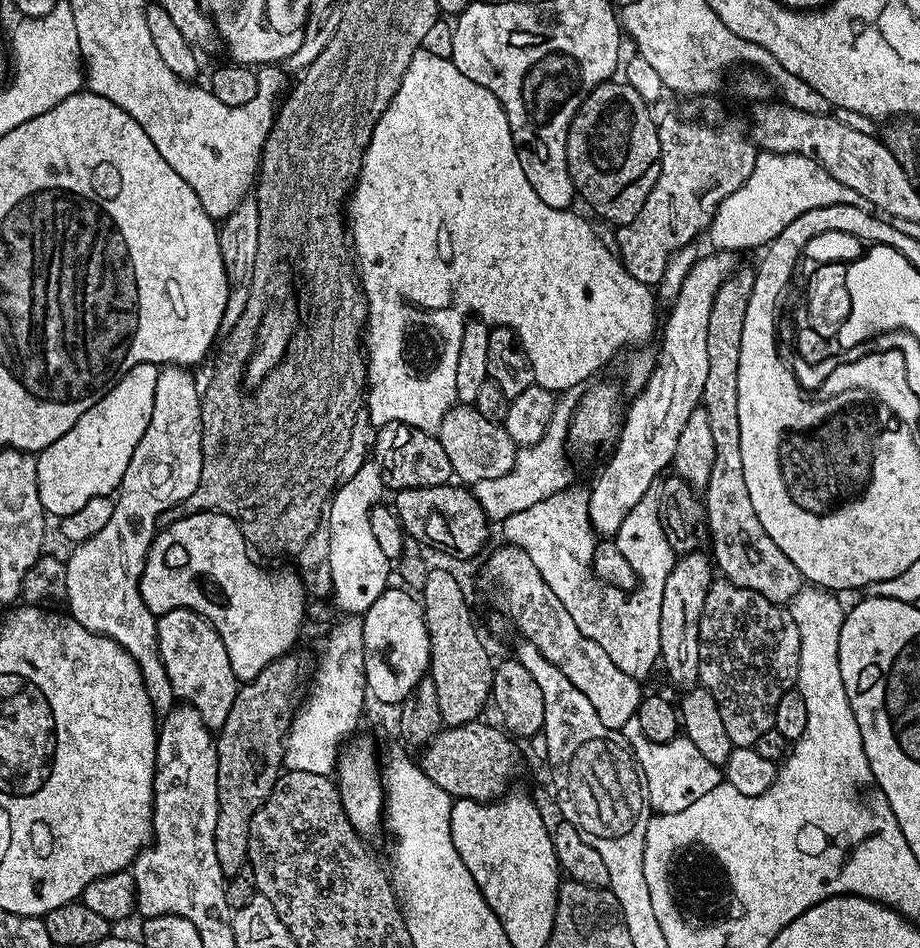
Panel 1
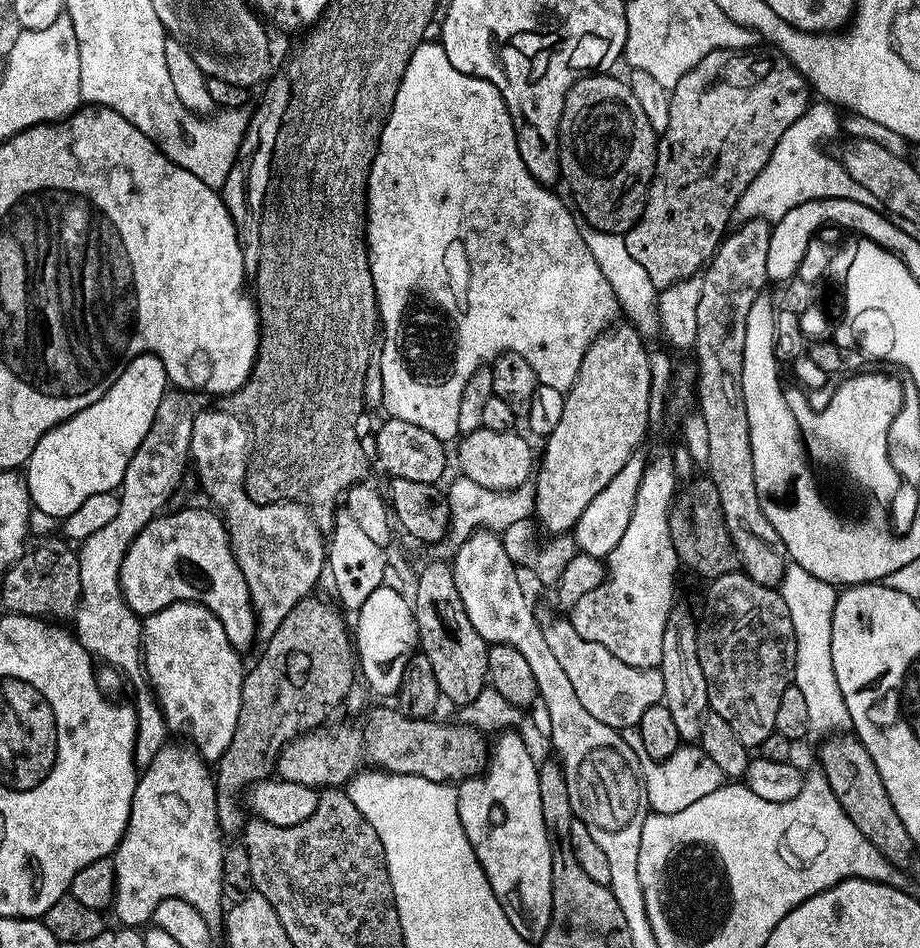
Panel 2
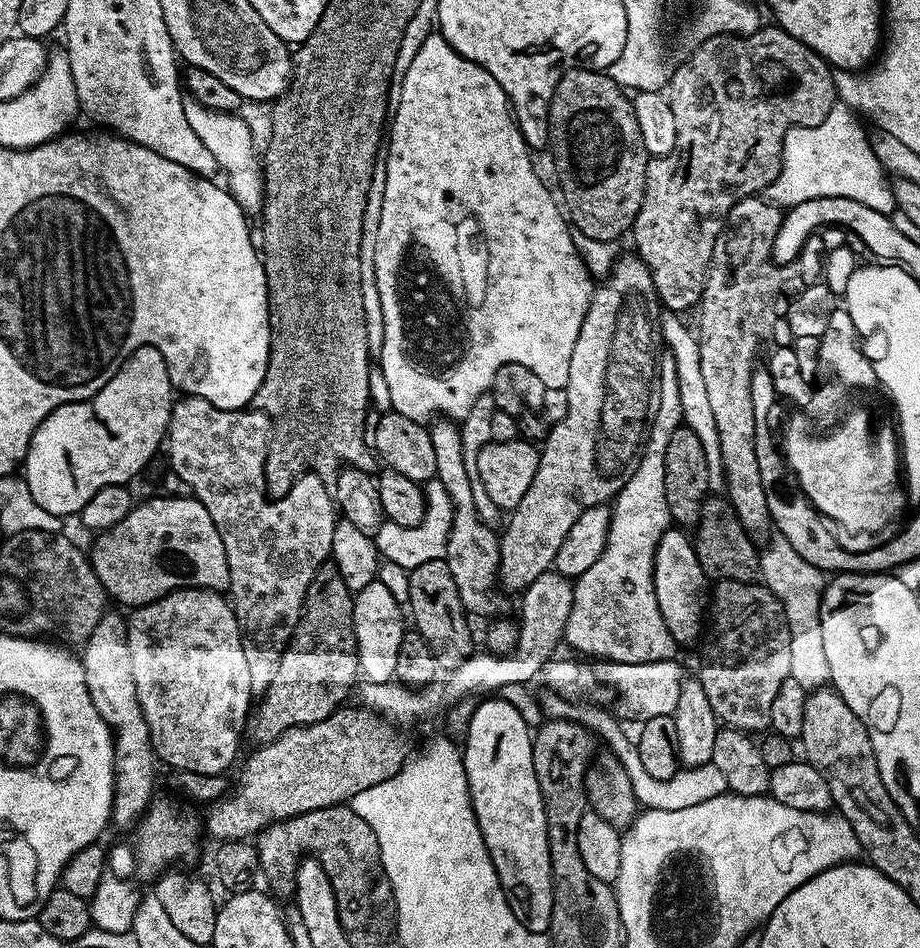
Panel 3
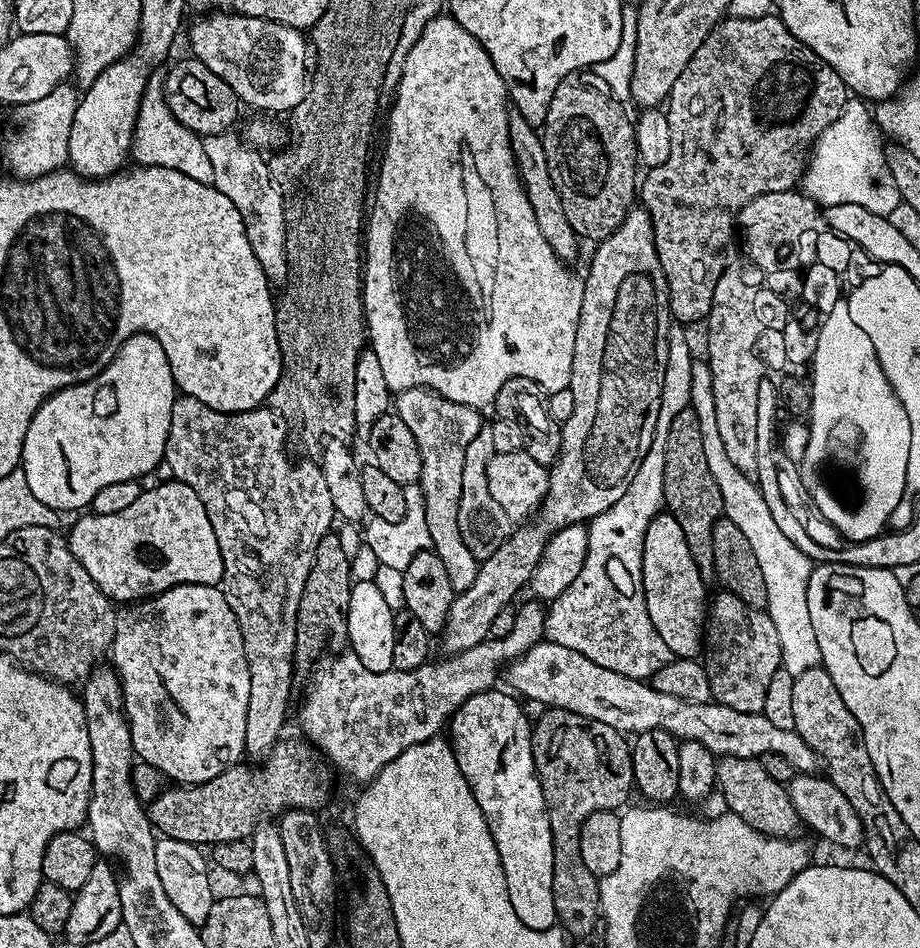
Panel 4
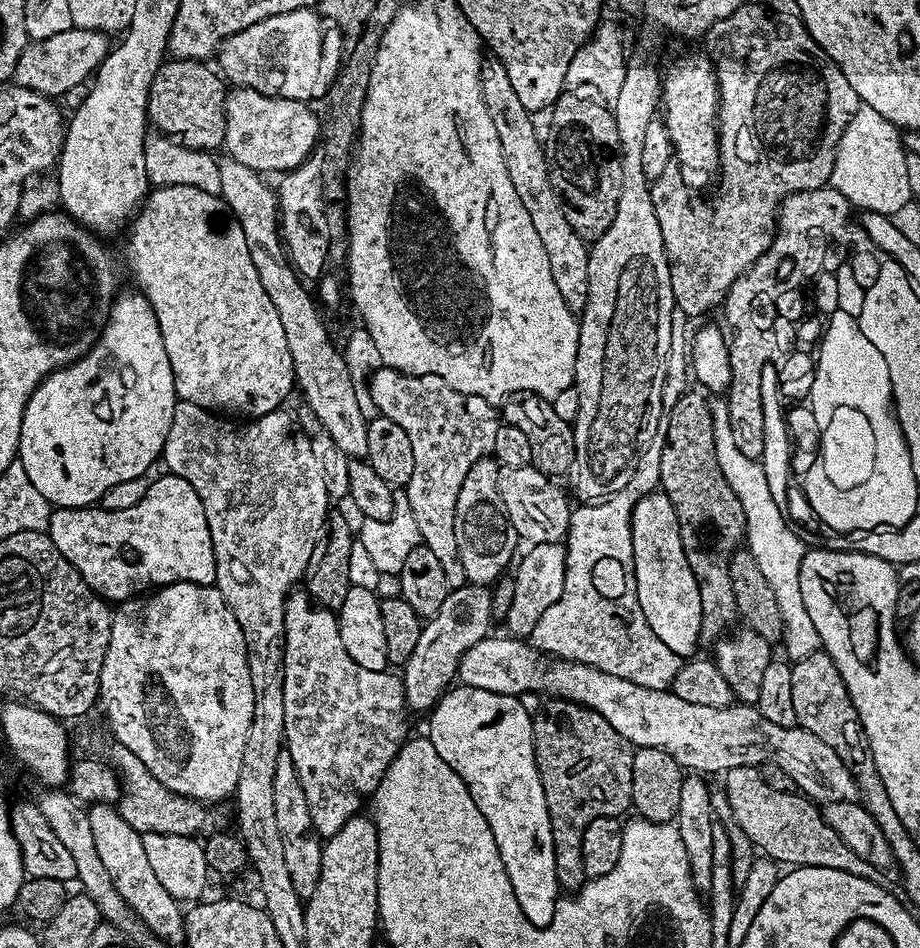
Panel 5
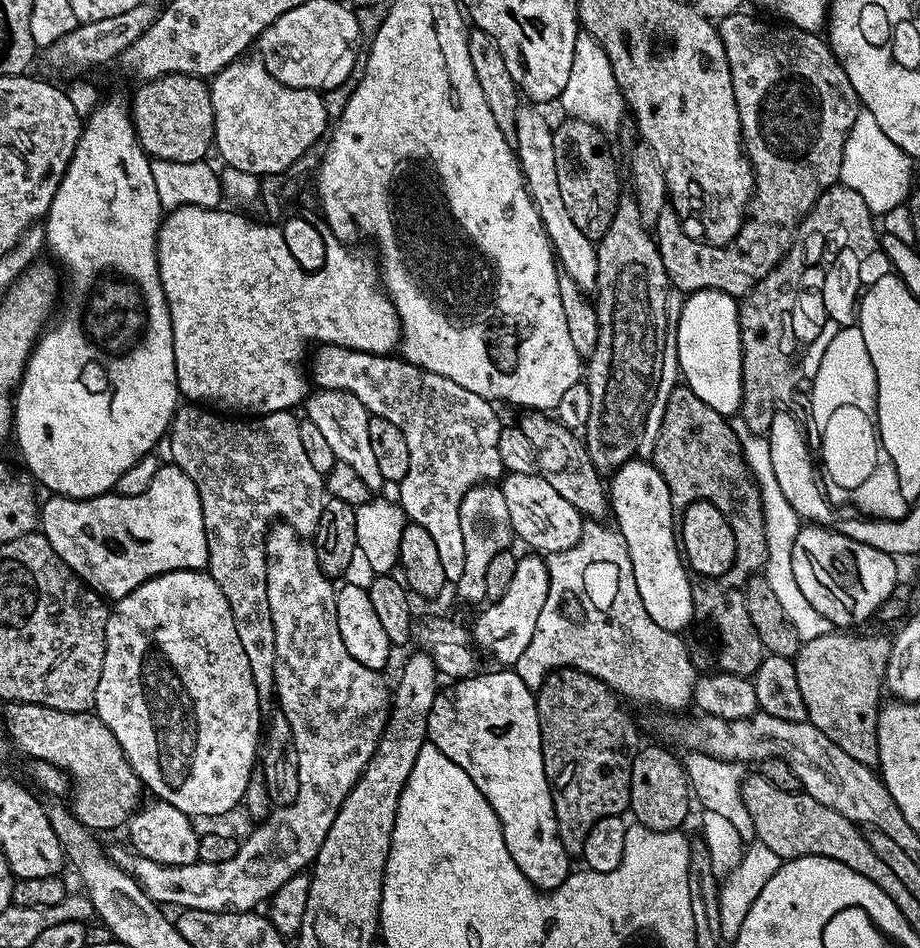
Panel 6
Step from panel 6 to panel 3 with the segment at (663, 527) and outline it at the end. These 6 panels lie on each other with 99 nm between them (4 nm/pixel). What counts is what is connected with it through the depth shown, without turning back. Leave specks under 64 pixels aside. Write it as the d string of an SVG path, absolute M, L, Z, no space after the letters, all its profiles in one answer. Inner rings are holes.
M676 526L669 527L658 542L652 563L652 585L664 631L669 632L680 646L695 645L701 639L710 601L710 577L698 562L695 543L689 533L687 536L684 532L687 531Z

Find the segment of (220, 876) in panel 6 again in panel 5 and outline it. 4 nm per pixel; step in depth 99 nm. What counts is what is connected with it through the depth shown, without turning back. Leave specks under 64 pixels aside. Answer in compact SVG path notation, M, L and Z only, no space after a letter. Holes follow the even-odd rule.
M307 591L288 593L284 604L284 743L290 758L294 758L298 778L302 778L302 790L306 790L306 802L310 802L310 818L321 837L338 834L348 819L361 811L360 796L368 798L375 793L390 762L400 753L401 744L409 739L410 709L404 697L404 682L392 672L395 671L375 672L358 666L358 662L346 654L346 646L342 646L337 613L316 603Z

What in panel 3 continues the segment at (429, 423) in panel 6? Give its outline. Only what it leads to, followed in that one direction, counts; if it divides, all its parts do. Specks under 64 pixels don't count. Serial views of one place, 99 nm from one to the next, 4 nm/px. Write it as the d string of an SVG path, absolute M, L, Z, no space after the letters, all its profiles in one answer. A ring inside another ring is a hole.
M440 418L431 425L430 431L436 459L435 479L442 482L452 499L452 529L448 535L446 559L450 574L454 574L454 586L458 586L458 594L469 613L492 612L500 604L499 598L492 596L492 591L498 588L500 541L497 533L492 533L493 529L476 512L472 493L474 476L464 461L464 443L459 427L447 418Z

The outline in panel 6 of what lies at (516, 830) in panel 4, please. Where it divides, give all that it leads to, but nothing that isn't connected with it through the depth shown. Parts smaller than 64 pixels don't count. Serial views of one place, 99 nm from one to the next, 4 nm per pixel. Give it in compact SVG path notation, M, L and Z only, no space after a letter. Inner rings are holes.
M496 670L500 672L481 671L466 680L449 683L449 688L441 687L434 698L434 706L428 719L428 738L450 762L462 766L466 774L482 790L486 802L498 814L502 834L506 838L506 850L514 858L514 866L526 874L528 882L541 892L553 892L562 886L570 875L570 857L558 838L558 822L552 805L552 791L546 778L542 762L542 738L540 723L533 689L518 678L514 670Z

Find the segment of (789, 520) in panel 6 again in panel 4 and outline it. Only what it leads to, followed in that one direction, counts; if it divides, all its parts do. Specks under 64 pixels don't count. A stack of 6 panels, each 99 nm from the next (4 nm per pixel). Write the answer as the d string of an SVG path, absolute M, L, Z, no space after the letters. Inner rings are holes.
M696 358L692 362L690 378L690 407L698 414L698 426L702 434L702 454L706 454L706 466L710 466L710 474L714 474L714 482L718 482L720 503L723 515L742 534L746 534L746 542L750 542L750 550L754 550L754 558L758 558L758 566L762 566L762 578L766 582L767 613L778 631L781 644L782 664L786 662L802 662L808 660L813 666L819 665L821 651L815 637L814 626L810 622L809 604L806 602L808 579L814 567L814 561L805 554L774 522L774 514L770 514L770 506L766 506L766 498L760 492L759 483L749 473L738 470L734 462L726 454L726 446L722 446L722 434L718 434L718 414L714 410L714 382L703 359Z

